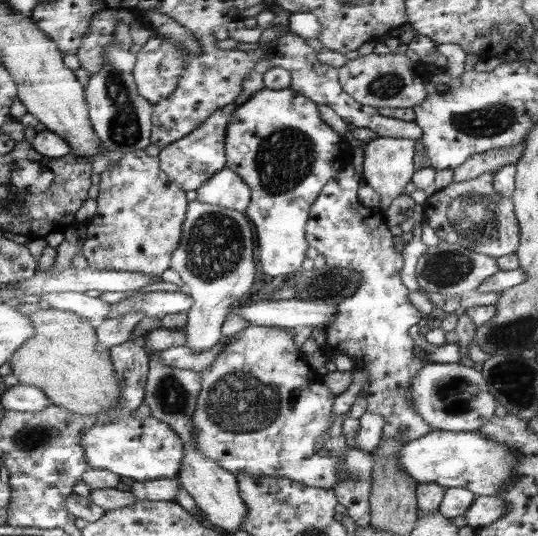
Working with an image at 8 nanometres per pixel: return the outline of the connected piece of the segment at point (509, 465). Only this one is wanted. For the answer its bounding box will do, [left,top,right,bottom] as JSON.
[398,430,518,496]

